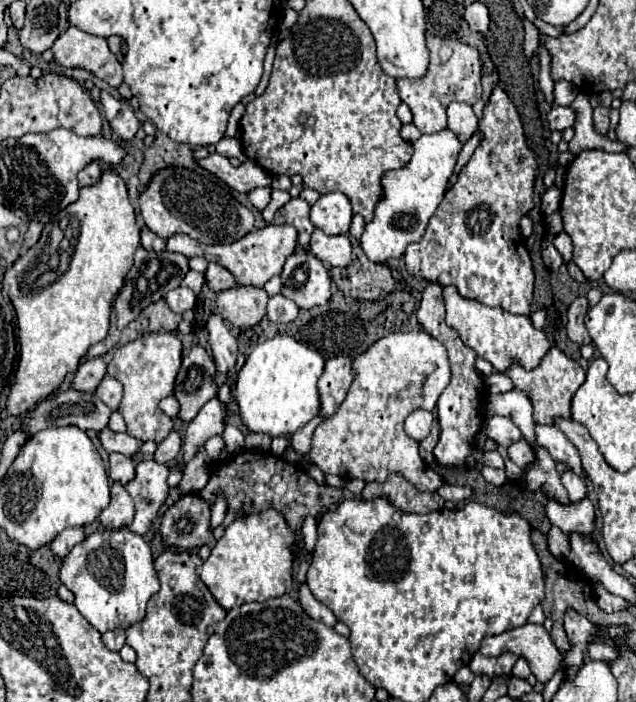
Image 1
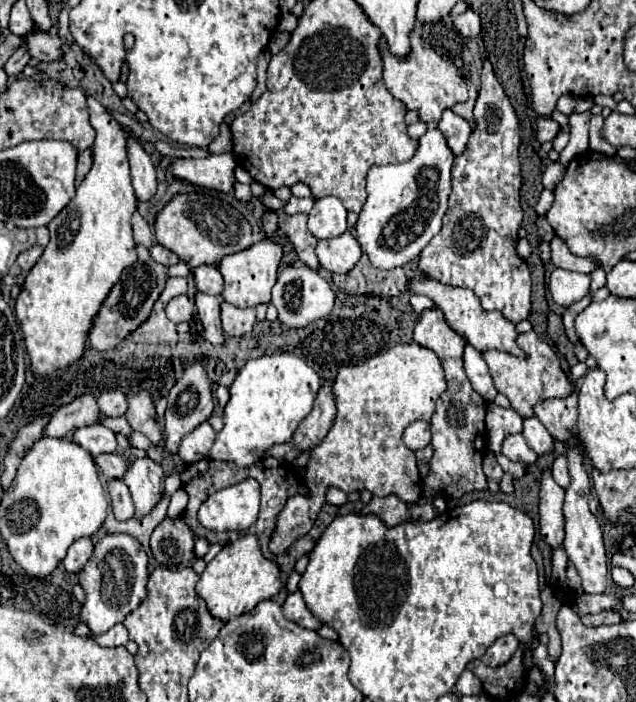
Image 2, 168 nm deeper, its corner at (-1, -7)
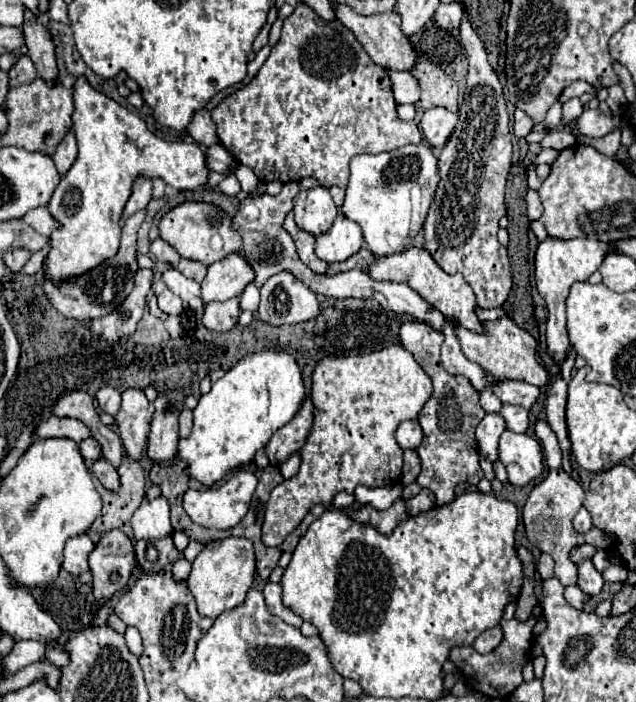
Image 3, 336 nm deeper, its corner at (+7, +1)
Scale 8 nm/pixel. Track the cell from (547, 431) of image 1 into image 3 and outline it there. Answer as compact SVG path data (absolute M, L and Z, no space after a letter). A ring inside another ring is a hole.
M503 405L499 413L503 415L509 431L515 431L515 433L525 433L527 431L527 427L529 427L527 409L523 409L519 405Z

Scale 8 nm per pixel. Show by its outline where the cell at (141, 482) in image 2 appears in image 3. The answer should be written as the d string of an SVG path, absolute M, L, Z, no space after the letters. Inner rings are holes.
M127 389L123 393L123 403L115 415L121 441L127 449L127 455L139 461L145 453L147 433L153 417L153 403L147 401L141 389Z

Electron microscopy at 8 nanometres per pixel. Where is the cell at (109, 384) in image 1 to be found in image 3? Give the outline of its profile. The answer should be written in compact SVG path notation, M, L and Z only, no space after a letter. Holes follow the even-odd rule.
M101 387L97 391L95 399L97 399L99 407L109 415L115 415L119 411L119 407L121 407L121 393L117 389L113 389L113 387Z

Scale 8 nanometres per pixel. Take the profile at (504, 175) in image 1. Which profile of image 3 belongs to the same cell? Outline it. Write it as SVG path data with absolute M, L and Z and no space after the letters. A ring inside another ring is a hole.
M463 11L461 43L467 51L469 73L459 123L439 155L439 187L425 219L425 249L445 273L461 273L473 287L477 305L501 307L511 291L507 249L499 245L499 219L505 215L505 181L511 169L511 127L501 83L487 61L487 53Z

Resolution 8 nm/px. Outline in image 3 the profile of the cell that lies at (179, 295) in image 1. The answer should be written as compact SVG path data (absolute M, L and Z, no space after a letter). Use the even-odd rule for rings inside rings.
M167 287L157 295L157 299L159 299L159 309L167 315L179 315L183 311L181 299L177 295L173 295Z

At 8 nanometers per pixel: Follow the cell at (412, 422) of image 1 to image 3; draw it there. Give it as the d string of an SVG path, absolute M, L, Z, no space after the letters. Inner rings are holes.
M403 421L397 427L397 443L401 449L417 449L423 439L423 431L417 421Z

